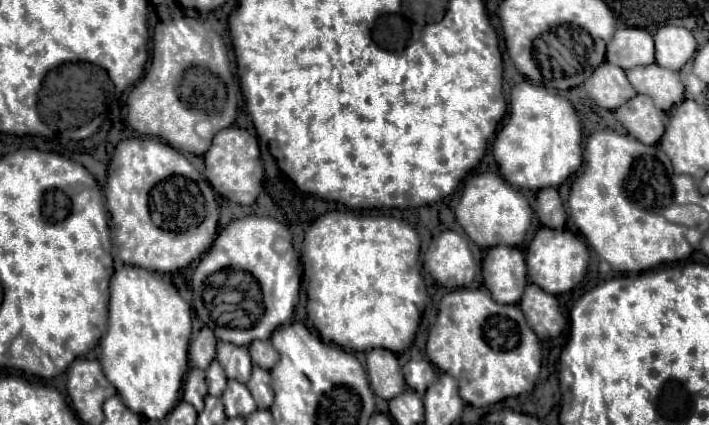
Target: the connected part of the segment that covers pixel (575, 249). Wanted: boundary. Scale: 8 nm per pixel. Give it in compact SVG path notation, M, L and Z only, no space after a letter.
M540 228L526 250L528 280L550 294L564 294L584 278L588 268L588 258L590 258L588 246L580 236L572 234L570 230Z

